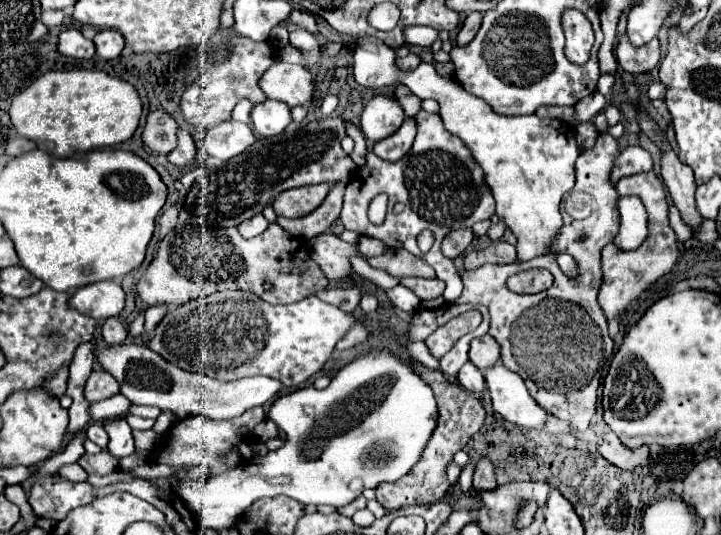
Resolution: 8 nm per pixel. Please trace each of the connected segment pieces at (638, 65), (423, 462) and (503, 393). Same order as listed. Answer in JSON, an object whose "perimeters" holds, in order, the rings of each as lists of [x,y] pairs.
{"perimeters":[[[[621,37],[621,41],[617,43],[617,49],[615,49],[615,57],[617,57],[617,63],[621,65],[621,69],[631,75],[651,71],[661,59],[659,57],[659,39],[653,39],[641,47],[633,47],[627,37]]],[[[415,365],[413,367],[415,373],[419,373],[427,385],[433,389],[437,405],[439,405],[439,423],[437,429],[433,431],[433,437],[429,439],[419,463],[411,469],[411,473],[407,473],[405,477],[401,477],[395,483],[385,483],[377,487],[377,501],[389,509],[401,509],[405,505],[425,505],[425,503],[437,503],[441,499],[445,499],[447,489],[449,489],[449,481],[447,481],[447,465],[453,461],[453,455],[463,449],[467,445],[467,441],[481,429],[483,421],[485,421],[485,411],[483,405],[467,391],[461,389],[461,385],[449,385],[447,379],[443,377],[443,373],[435,371],[435,369],[427,369],[423,365]]],[[[497,363],[483,371],[485,383],[491,393],[493,409],[509,423],[515,423],[523,429],[543,429],[549,413],[537,405],[529,395],[523,379],[509,371],[503,363]]]]}

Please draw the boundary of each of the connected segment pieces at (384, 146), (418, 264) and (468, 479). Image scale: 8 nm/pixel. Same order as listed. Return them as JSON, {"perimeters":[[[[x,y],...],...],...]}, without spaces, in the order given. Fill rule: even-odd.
{"perimeters":[[[[405,119],[405,123],[397,133],[375,143],[373,153],[377,153],[377,157],[385,161],[399,161],[411,149],[413,139],[415,139],[415,123],[413,119]]],[[[389,249],[385,255],[371,257],[369,265],[375,269],[383,269],[393,277],[429,277],[433,279],[435,273],[421,257],[413,257],[405,253],[405,249]]],[[[469,461],[469,463],[463,467],[463,471],[461,471],[459,485],[461,485],[463,493],[467,493],[469,487],[471,487],[471,483],[473,483],[473,469],[475,469],[475,461]]]]}

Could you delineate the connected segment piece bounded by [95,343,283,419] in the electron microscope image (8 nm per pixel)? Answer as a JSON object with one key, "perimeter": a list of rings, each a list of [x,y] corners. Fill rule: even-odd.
{"perimeter":[[[121,343],[115,347],[105,345],[99,347],[95,355],[101,367],[119,381],[121,393],[131,403],[167,409],[175,413],[179,419],[185,419],[189,415],[207,415],[211,419],[233,419],[255,405],[265,405],[283,389],[281,381],[275,381],[271,377],[249,377],[231,383],[213,381],[211,377],[205,377],[205,373],[189,373],[185,369],[177,369],[177,365],[171,365],[161,355],[153,353],[147,345],[137,343]]]}

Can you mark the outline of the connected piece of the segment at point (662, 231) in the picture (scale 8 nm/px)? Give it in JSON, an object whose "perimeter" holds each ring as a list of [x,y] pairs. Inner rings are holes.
{"perimeter":[[[649,171],[649,173],[637,173],[633,177],[623,177],[617,183],[619,195],[637,195],[645,203],[645,209],[649,213],[649,235],[643,241],[643,245],[635,251],[621,251],[617,245],[609,243],[603,249],[603,285],[599,289],[599,305],[607,319],[619,317],[623,309],[627,309],[643,291],[647,291],[657,279],[671,273],[681,257],[679,241],[675,231],[669,225],[667,219],[667,195],[663,189],[661,179]]]}

